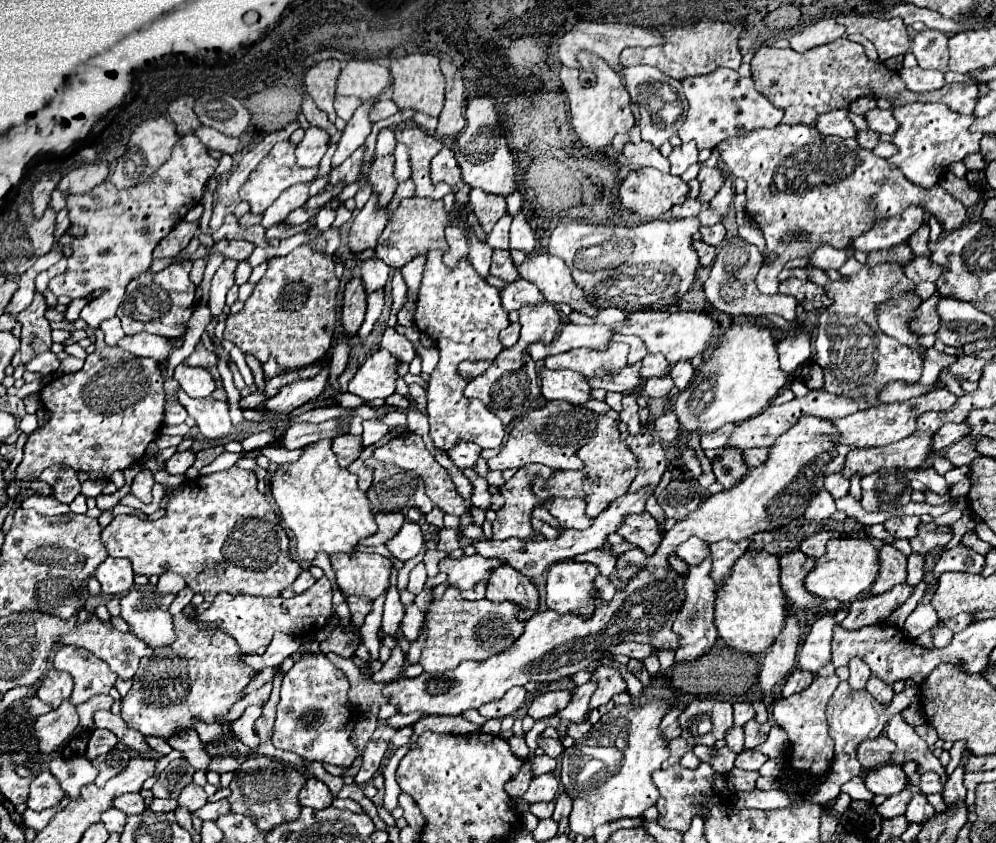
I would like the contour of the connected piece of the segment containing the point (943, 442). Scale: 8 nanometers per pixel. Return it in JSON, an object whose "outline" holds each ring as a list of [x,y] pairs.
{"outline":[[[945,423],[933,437],[933,451],[941,451],[945,447],[949,447],[951,443],[961,441],[963,437],[969,435],[969,423]]]}

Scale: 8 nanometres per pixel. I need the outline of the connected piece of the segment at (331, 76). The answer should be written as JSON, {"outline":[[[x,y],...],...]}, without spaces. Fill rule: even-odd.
{"outline":[[[337,59],[315,63],[307,73],[303,81],[303,91],[315,101],[315,105],[327,113],[329,121],[335,123],[335,81],[341,71],[341,63]]]}

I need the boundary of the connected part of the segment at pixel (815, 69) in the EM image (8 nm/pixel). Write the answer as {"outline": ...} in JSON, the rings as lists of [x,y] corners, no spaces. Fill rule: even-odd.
{"outline":[[[841,37],[833,43],[813,47],[805,53],[797,53],[793,49],[775,49],[775,47],[761,47],[755,51],[751,59],[751,73],[755,87],[779,109],[785,111],[781,123],[797,125],[807,123],[813,125],[821,113],[837,107],[849,107],[859,97],[871,99],[887,99],[893,107],[905,103],[943,103],[955,113],[973,115],[973,109],[979,99],[979,91],[975,83],[953,83],[943,85],[937,91],[929,93],[915,93],[909,91],[899,77],[899,73],[887,69],[883,63],[873,63],[867,59],[863,45]]]}

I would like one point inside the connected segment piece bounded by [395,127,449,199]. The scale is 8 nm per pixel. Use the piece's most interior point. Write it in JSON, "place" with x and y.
{"place":[422,147]}

